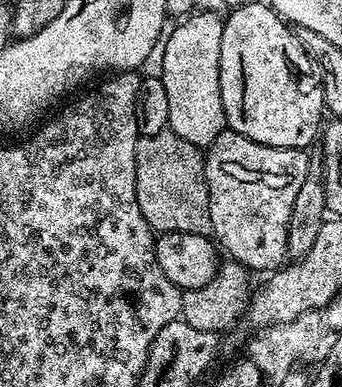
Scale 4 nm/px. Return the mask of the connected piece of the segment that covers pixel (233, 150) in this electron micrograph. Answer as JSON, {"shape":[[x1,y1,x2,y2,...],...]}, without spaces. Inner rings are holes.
{"shape":[[230,129,223,130,206,148,203,164,214,238,248,272,270,273,284,262,289,213,293,213,293,200,307,176,308,158,306,150,261,145]]}

